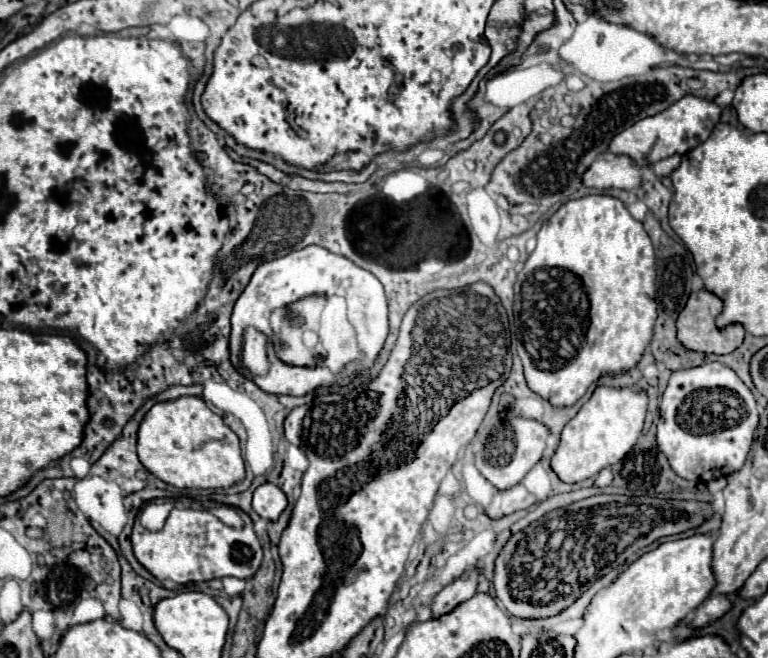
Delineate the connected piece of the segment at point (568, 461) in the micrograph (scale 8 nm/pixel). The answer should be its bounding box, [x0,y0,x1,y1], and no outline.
[552,385,648,483]

